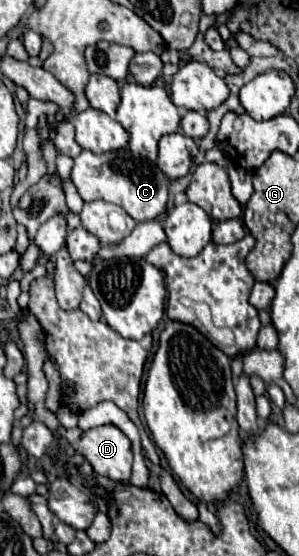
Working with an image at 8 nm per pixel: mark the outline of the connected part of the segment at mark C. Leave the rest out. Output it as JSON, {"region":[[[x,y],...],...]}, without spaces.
{"region":[[[120,148],[116,152],[106,152],[100,156],[82,150],[82,154],[74,160],[72,182],[84,202],[104,200],[116,204],[124,208],[136,222],[156,220],[160,214],[166,212],[170,178],[160,168],[156,168],[156,162],[144,156],[134,156],[128,148]]]}

